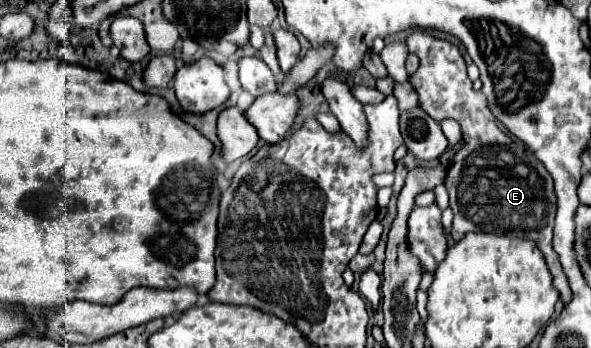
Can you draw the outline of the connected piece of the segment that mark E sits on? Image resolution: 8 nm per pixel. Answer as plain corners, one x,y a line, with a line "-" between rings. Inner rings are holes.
413,32
407,38
407,46
411,48
411,54
417,54
421,60
419,70
409,76
409,82
419,96
419,106
437,122
453,118
461,124
461,138
465,144
453,156
445,178
449,206
455,214
451,228
453,240
461,240
467,232
495,232
511,238
533,240
545,254
553,286
561,292
561,300
567,304
571,300
571,290
559,264
559,256
551,246
557,208
553,178
543,164
535,160
519,140
511,138
507,128
489,112
485,96
473,92
465,60
455,44
425,32

